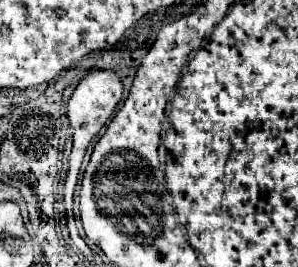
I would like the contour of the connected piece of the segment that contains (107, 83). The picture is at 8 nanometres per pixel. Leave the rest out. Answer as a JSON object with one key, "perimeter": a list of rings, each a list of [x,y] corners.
{"perimeter":[[[94,69],[90,71],[80,83],[78,87],[74,89],[72,97],[68,99],[66,103],[66,117],[74,129],[74,145],[72,145],[72,151],[70,151],[70,160],[68,175],[64,184],[64,203],[66,203],[66,225],[70,231],[78,231],[76,229],[76,223],[74,223],[74,217],[72,213],[68,211],[70,205],[72,205],[72,193],[74,193],[74,185],[76,185],[76,177],[78,177],[78,169],[80,169],[80,163],[84,159],[84,153],[86,153],[86,147],[88,143],[100,133],[102,127],[106,127],[106,123],[112,119],[114,111],[116,111],[116,105],[120,103],[122,99],[122,81],[120,77],[114,73],[114,71],[100,71],[100,69]]]}

